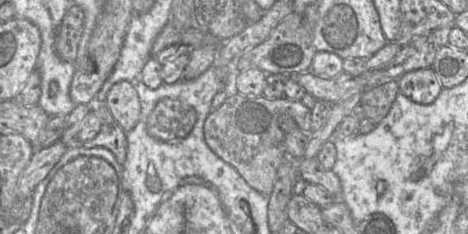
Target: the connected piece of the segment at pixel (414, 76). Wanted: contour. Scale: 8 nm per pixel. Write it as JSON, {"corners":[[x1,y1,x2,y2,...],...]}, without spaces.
{"corners":[[431,67,407,72,397,82,400,93,411,101,422,105,433,103,442,90]]}

